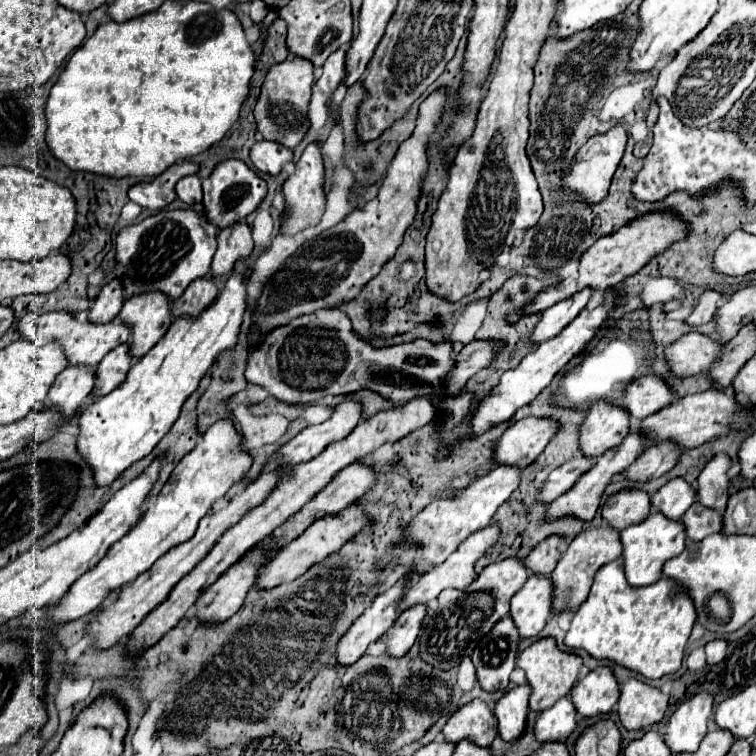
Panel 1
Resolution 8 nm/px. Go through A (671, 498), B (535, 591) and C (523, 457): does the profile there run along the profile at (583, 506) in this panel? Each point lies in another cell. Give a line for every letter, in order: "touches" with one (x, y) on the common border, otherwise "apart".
A: apart
B: apart
C: apart

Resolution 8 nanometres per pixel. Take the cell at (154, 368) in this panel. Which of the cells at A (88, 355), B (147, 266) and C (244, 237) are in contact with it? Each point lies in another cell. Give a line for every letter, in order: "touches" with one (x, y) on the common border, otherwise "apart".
A: apart
B: apart
C: touches (239, 260)

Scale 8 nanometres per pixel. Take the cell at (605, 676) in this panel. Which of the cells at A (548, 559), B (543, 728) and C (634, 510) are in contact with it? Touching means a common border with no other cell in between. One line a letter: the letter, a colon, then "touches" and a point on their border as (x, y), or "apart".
A: apart
B: touches (574, 706)
C: apart

